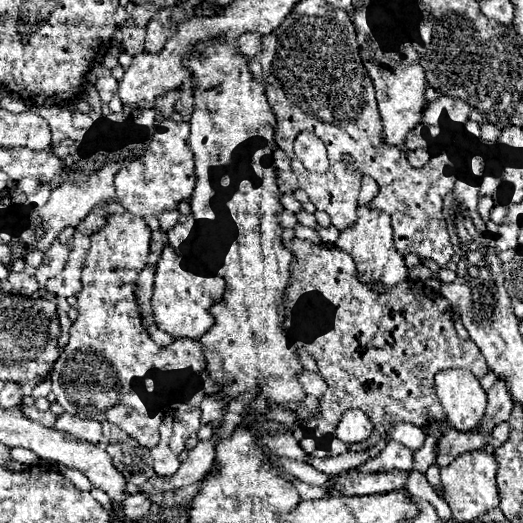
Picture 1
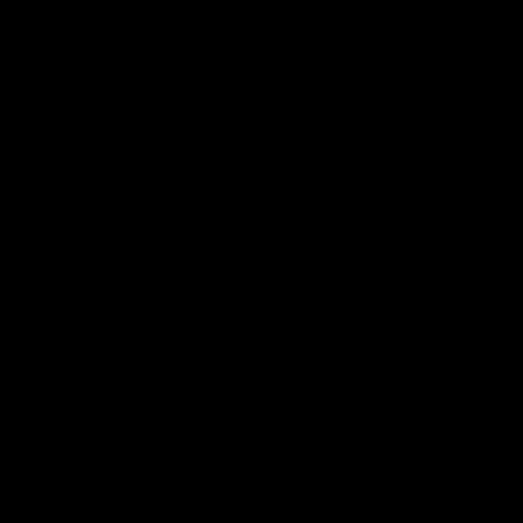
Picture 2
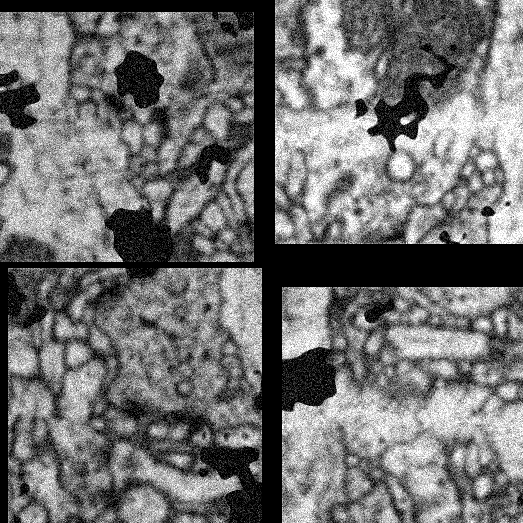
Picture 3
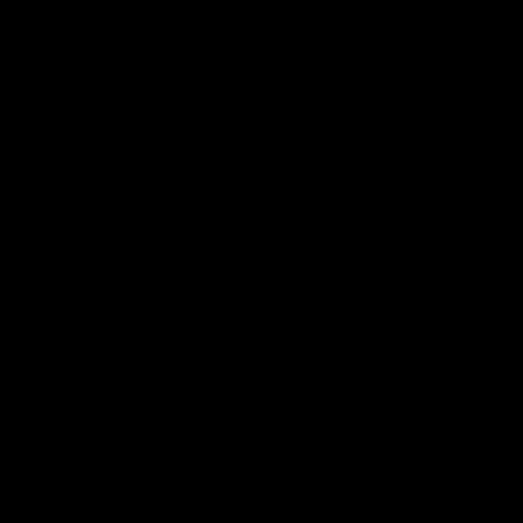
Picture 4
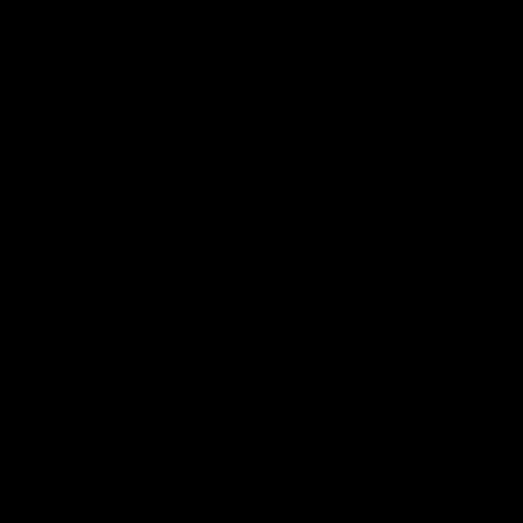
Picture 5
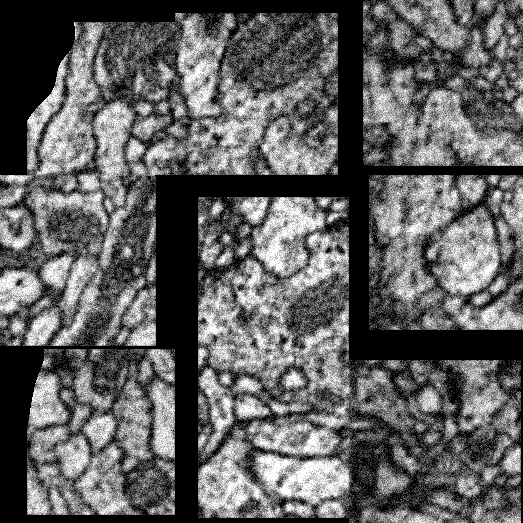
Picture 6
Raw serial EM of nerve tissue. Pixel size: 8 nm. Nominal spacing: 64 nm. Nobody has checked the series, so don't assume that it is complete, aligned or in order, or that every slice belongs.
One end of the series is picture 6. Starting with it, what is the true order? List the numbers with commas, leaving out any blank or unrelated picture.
6, 1, 3

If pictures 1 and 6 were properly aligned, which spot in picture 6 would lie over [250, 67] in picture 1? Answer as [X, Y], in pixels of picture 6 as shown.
[368, 27]

